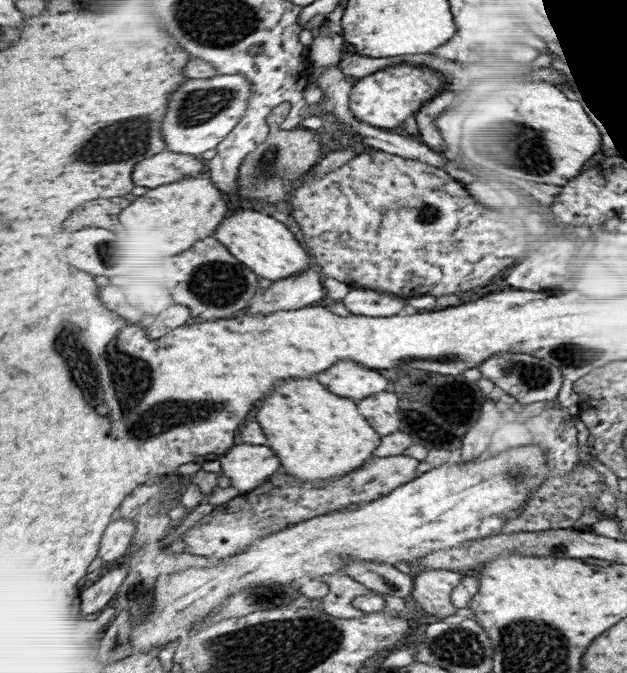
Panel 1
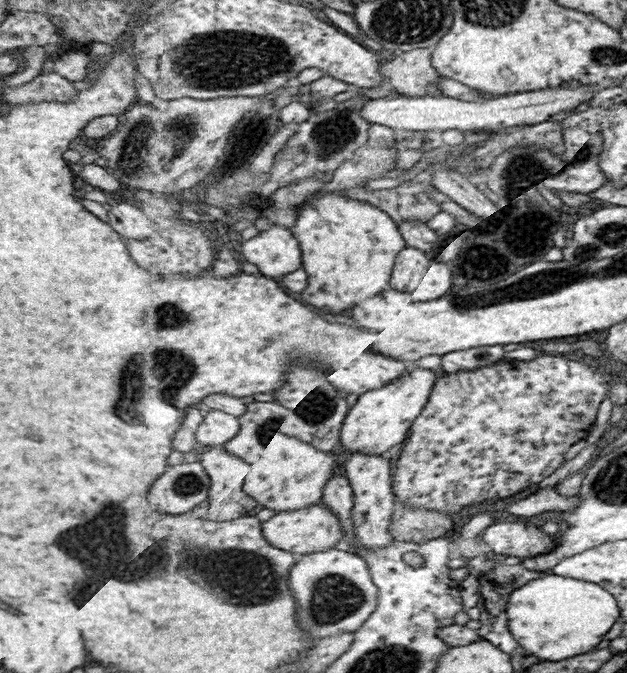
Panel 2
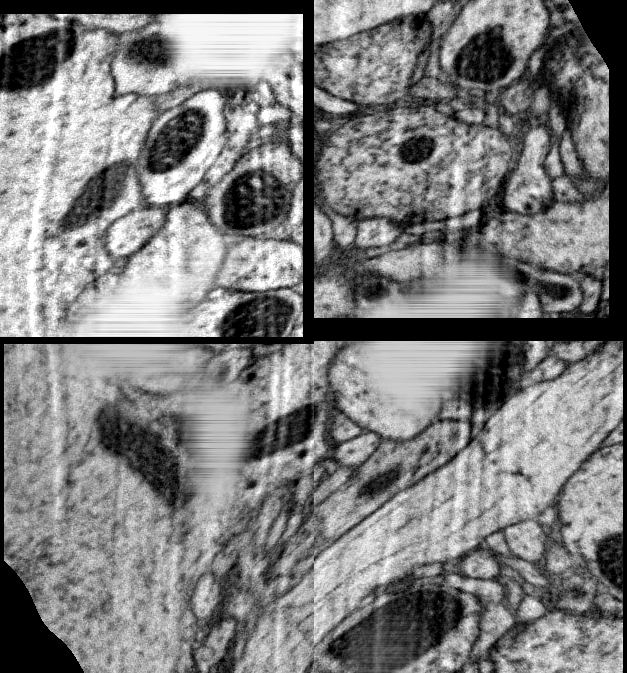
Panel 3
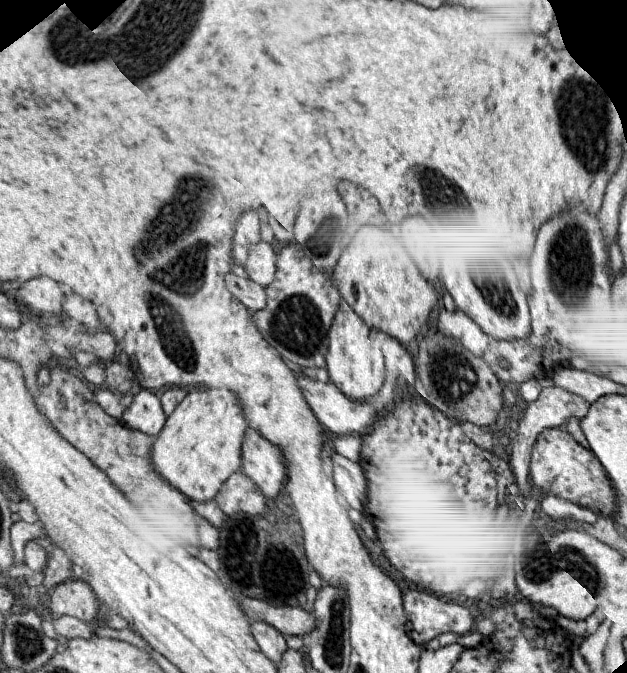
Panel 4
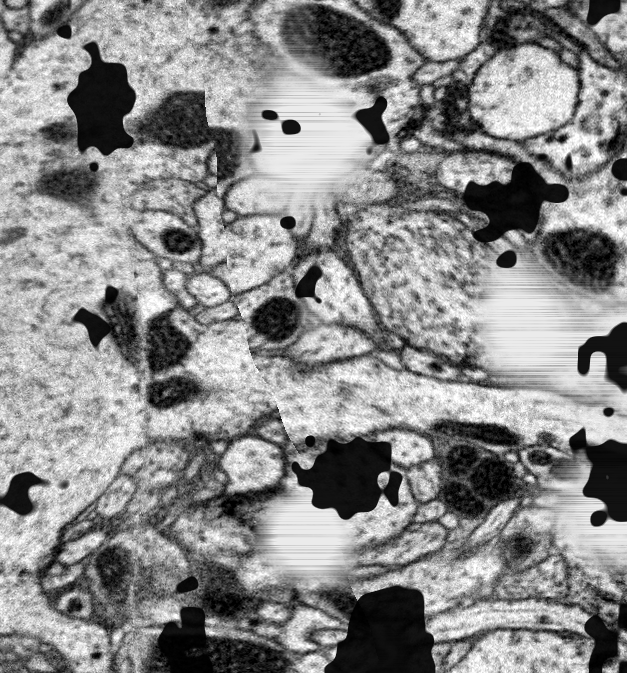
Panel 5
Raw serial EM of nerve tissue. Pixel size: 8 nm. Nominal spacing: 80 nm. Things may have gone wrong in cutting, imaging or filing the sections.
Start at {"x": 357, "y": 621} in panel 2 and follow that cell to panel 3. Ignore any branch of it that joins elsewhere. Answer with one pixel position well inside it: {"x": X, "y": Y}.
{"x": 182, "y": 144}

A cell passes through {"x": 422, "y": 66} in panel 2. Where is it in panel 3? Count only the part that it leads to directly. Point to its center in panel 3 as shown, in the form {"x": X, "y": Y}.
{"x": 526, "y": 542}

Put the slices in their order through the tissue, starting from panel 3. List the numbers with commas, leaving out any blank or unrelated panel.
3, 4, 1, 5, 2

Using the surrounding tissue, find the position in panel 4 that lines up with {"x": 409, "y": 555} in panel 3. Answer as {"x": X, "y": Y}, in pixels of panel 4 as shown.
{"x": 36, "y": 494}

